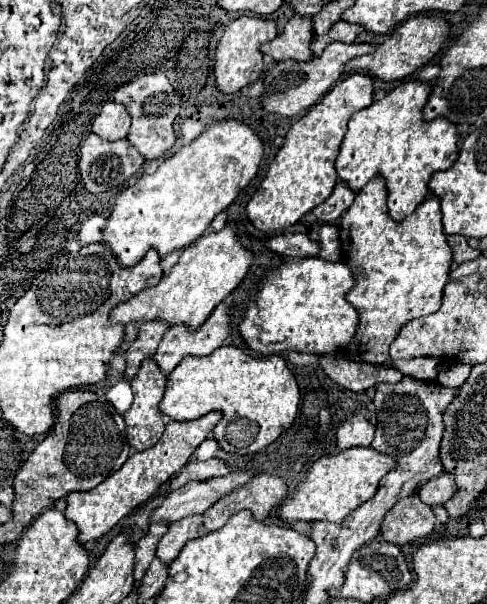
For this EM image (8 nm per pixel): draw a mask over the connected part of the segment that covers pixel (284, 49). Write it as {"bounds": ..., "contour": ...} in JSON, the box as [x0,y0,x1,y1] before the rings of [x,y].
{"bounds":[262,16,312,62],"contour":[[[292,16],[284,30],[272,40],[262,44],[262,52],[272,56],[276,62],[292,58],[292,60],[312,60],[310,44],[312,44],[312,20]]]}

